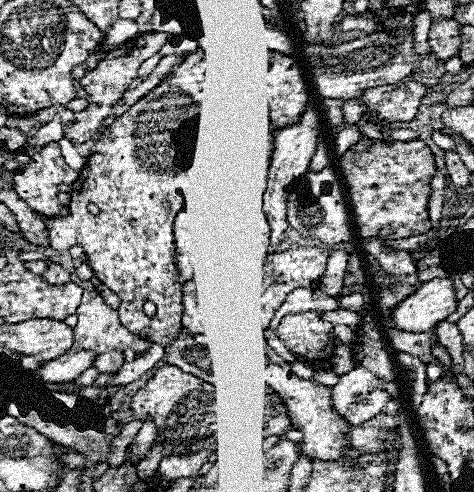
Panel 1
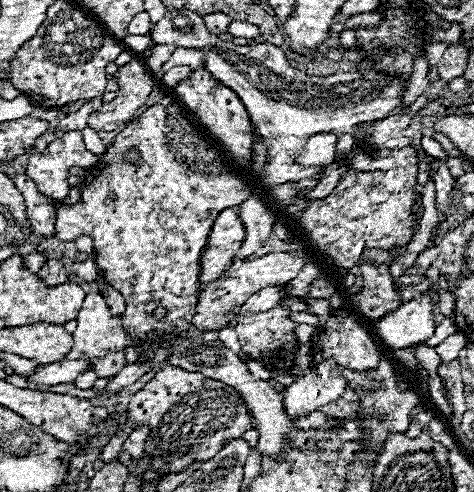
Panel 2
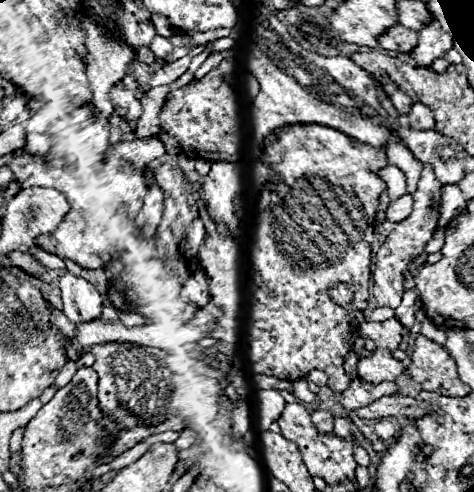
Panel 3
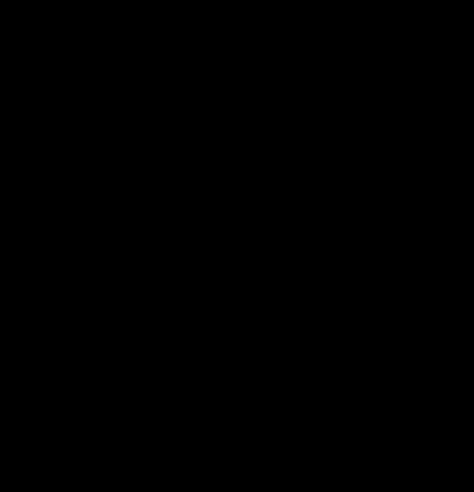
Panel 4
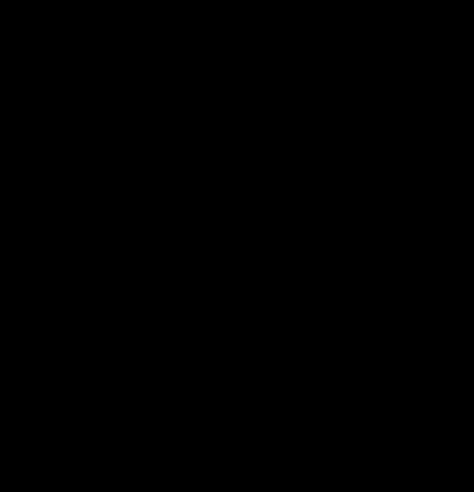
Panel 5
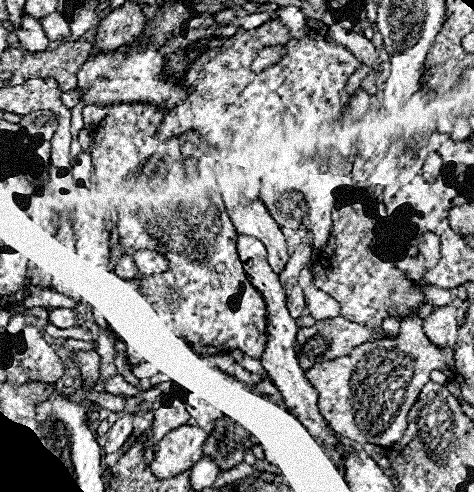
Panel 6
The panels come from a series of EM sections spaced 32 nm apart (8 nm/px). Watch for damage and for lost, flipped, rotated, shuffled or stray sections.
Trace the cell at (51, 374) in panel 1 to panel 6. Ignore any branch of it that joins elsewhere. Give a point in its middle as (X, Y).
(204, 474)

